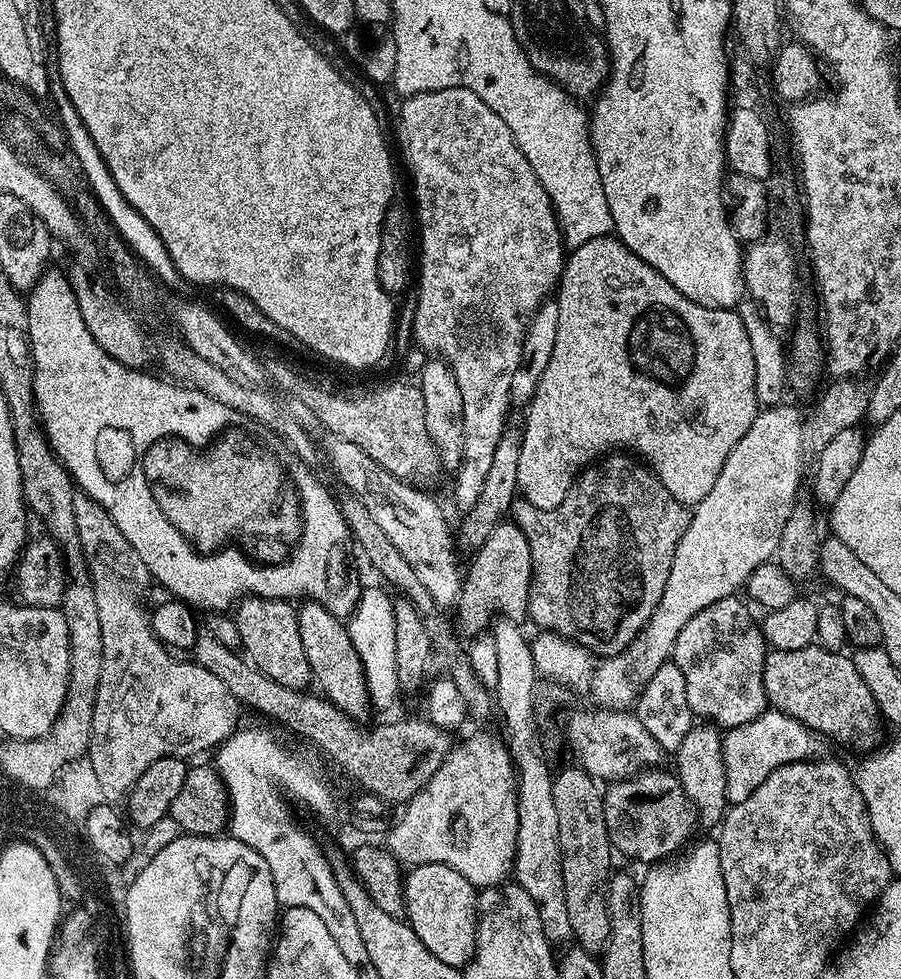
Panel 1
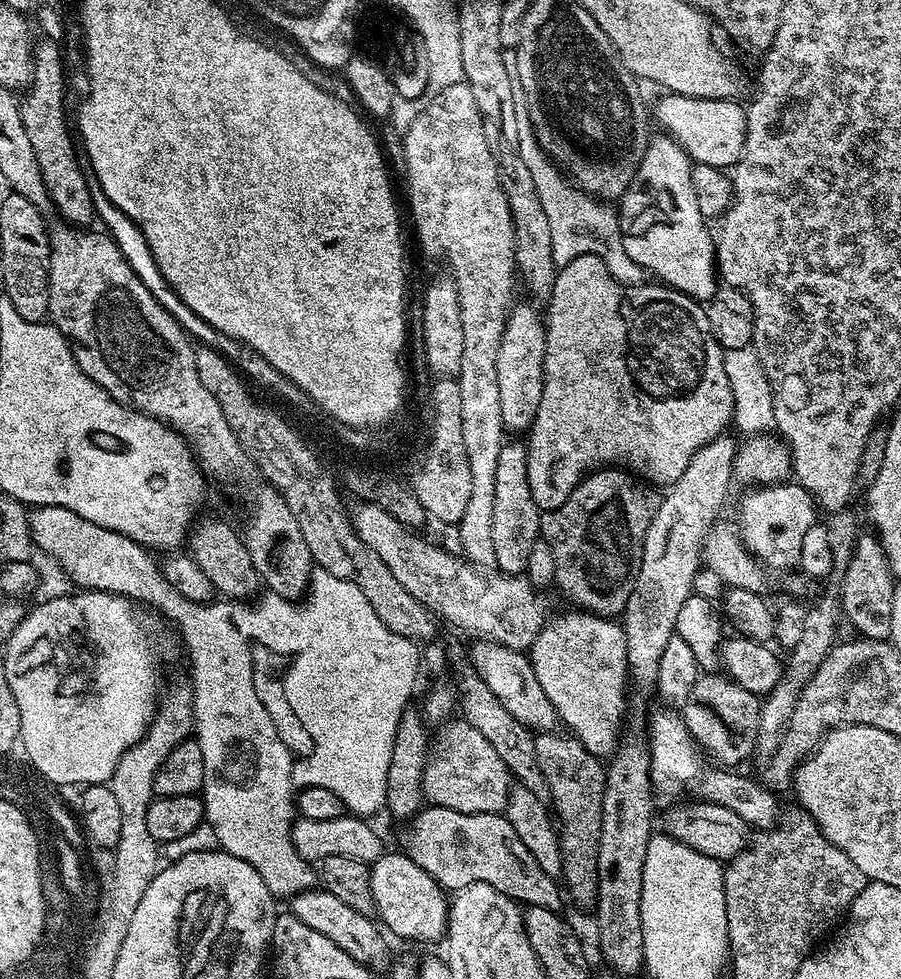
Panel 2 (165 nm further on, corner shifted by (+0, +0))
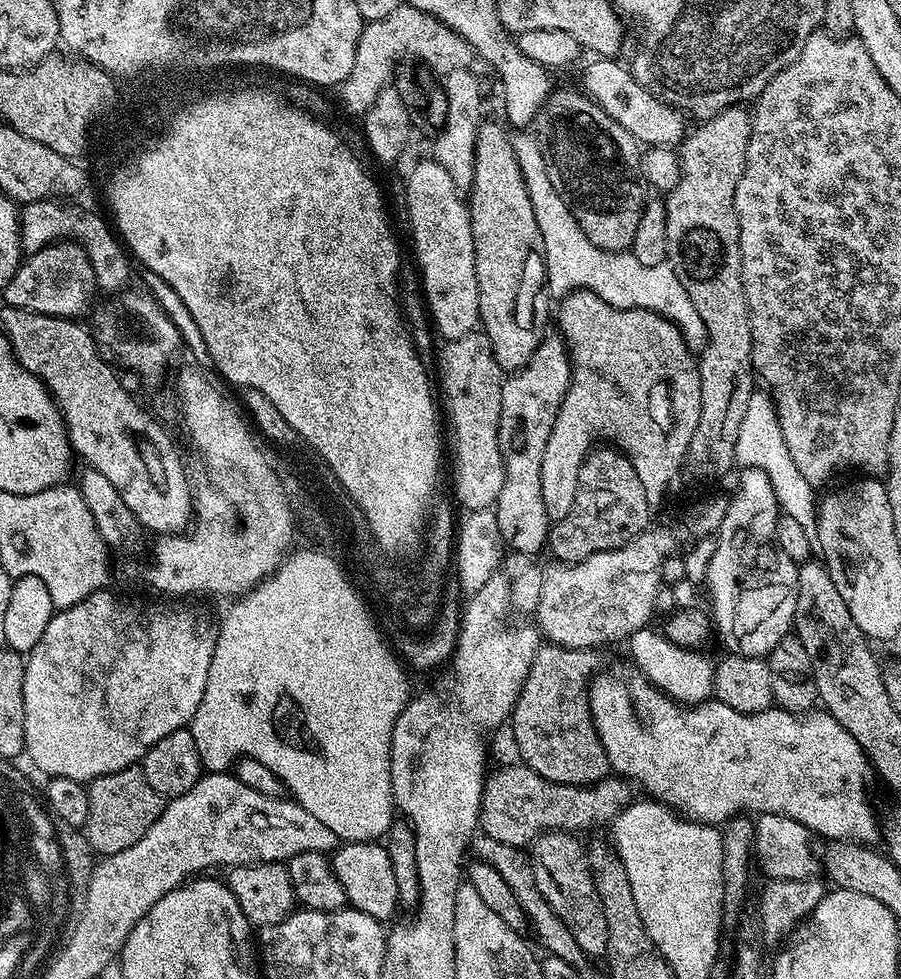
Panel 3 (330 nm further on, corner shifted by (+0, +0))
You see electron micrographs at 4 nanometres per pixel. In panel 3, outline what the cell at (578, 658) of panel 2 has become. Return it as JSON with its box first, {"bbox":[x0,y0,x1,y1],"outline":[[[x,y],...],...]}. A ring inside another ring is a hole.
{"bbox":[588,663,878,842],"outline":[[[631,663],[616,664],[613,668],[605,667],[596,673],[592,678],[592,683],[588,685],[588,705],[592,711],[592,725],[596,728],[598,738],[606,750],[608,767],[615,775],[627,778],[633,785],[645,788],[647,795],[651,799],[668,805],[673,812],[696,821],[698,824],[710,824],[713,826],[723,825],[732,819],[741,810],[748,814],[782,814],[802,822],[808,831],[813,834],[821,832],[828,842],[872,842],[868,840],[877,839],[878,836],[878,816],[872,813],[872,808],[868,805],[868,796],[864,793],[864,779],[870,774],[870,761],[864,754],[864,748],[853,736],[845,730],[829,712],[823,710],[813,710],[807,714],[797,714],[787,712],[785,708],[773,706],[761,712],[742,713],[734,710],[734,706],[726,706],[722,701],[709,698],[700,704],[685,706],[679,704],[677,700],[672,700],[662,690],[655,688],[649,682],[639,668]]]}

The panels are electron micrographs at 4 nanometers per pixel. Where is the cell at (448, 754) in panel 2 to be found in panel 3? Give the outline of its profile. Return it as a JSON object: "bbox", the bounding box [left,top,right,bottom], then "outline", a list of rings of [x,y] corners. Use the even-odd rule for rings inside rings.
{"bbox":[479,763,634,847],"outline":[[[516,763],[517,765],[512,768],[502,768],[496,771],[493,776],[491,776],[485,781],[484,792],[483,792],[483,802],[480,805],[479,814],[479,829],[483,835],[490,838],[494,838],[495,841],[504,842],[507,845],[514,845],[516,847],[527,847],[541,835],[544,831],[569,831],[573,834],[581,834],[587,828],[596,828],[599,824],[605,824],[605,826],[611,825],[615,821],[616,817],[628,807],[629,804],[633,803],[634,795],[632,796],[632,791],[634,791],[633,785],[629,783],[627,779],[621,778],[615,774],[609,774],[604,777],[603,780],[599,780],[597,784],[583,784],[581,788],[578,786],[570,786],[566,783],[554,783],[542,778],[533,768],[525,765],[523,763]]]}

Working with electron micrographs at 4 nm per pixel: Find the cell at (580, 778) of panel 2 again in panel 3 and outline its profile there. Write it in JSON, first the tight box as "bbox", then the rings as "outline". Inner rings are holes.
{"bbox":[510,643,609,788],"outline":[[[545,643],[536,652],[518,702],[512,708],[510,725],[512,736],[516,739],[516,748],[520,751],[519,759],[550,782],[581,788],[583,784],[597,784],[609,775],[606,750],[592,725],[592,711],[588,705],[588,685],[602,668],[600,655],[599,651],[591,648],[563,648],[557,644]]]}

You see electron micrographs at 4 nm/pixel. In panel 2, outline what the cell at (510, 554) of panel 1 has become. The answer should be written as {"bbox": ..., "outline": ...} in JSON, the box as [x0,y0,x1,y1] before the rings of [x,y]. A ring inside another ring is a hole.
{"bbox":[494,442,541,576],"outline":[[[505,442],[498,454],[498,466],[494,473],[494,558],[501,573],[518,576],[525,570],[536,540],[541,539],[541,510],[530,495],[530,478],[527,474],[528,450],[523,443]]]}

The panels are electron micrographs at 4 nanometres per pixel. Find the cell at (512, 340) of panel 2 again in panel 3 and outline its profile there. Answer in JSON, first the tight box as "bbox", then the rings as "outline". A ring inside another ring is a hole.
{"bbox":[466,119,548,373],"outline":[[[485,119],[476,132],[476,153],[474,154],[474,178],[466,203],[472,219],[474,234],[474,262],[478,274],[478,306],[480,324],[484,335],[490,338],[492,353],[501,373],[518,371],[538,350],[546,335],[548,324],[548,300],[546,277],[544,275],[544,243],[542,230],[538,230],[538,218],[534,218],[534,206],[530,202],[528,187],[524,181],[525,169],[520,168],[516,148],[508,137],[509,129],[503,123]]]}

